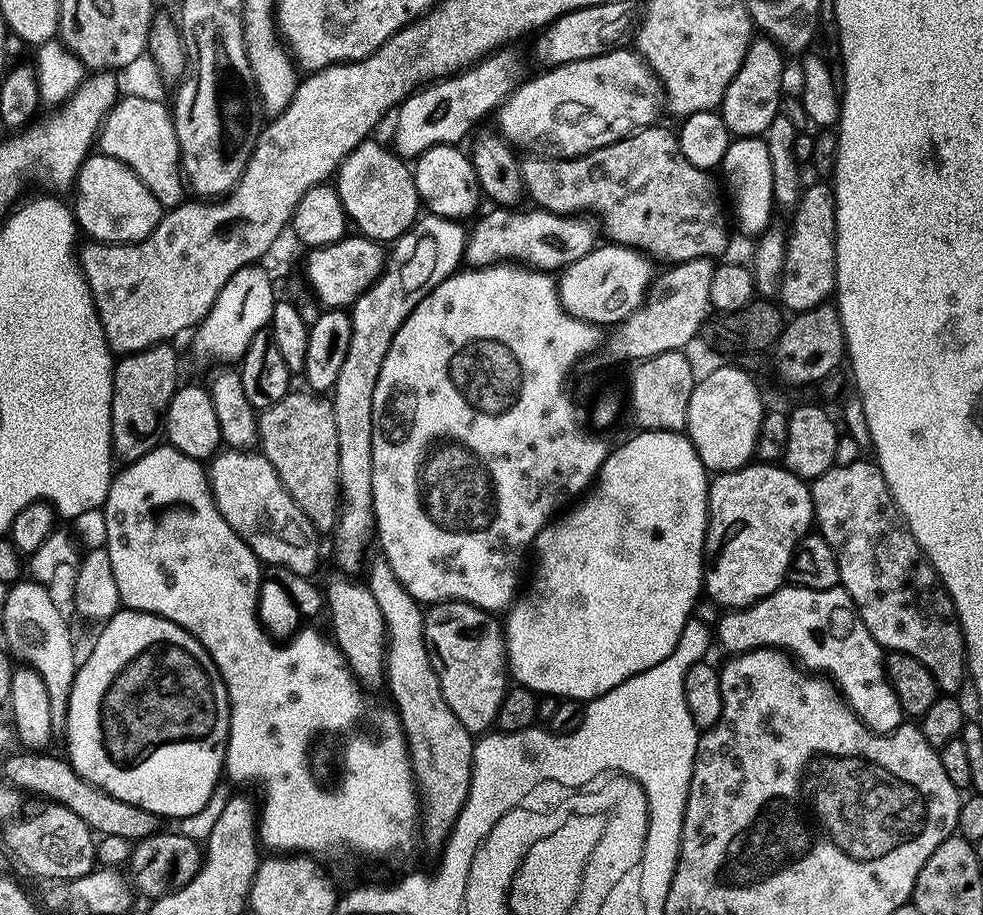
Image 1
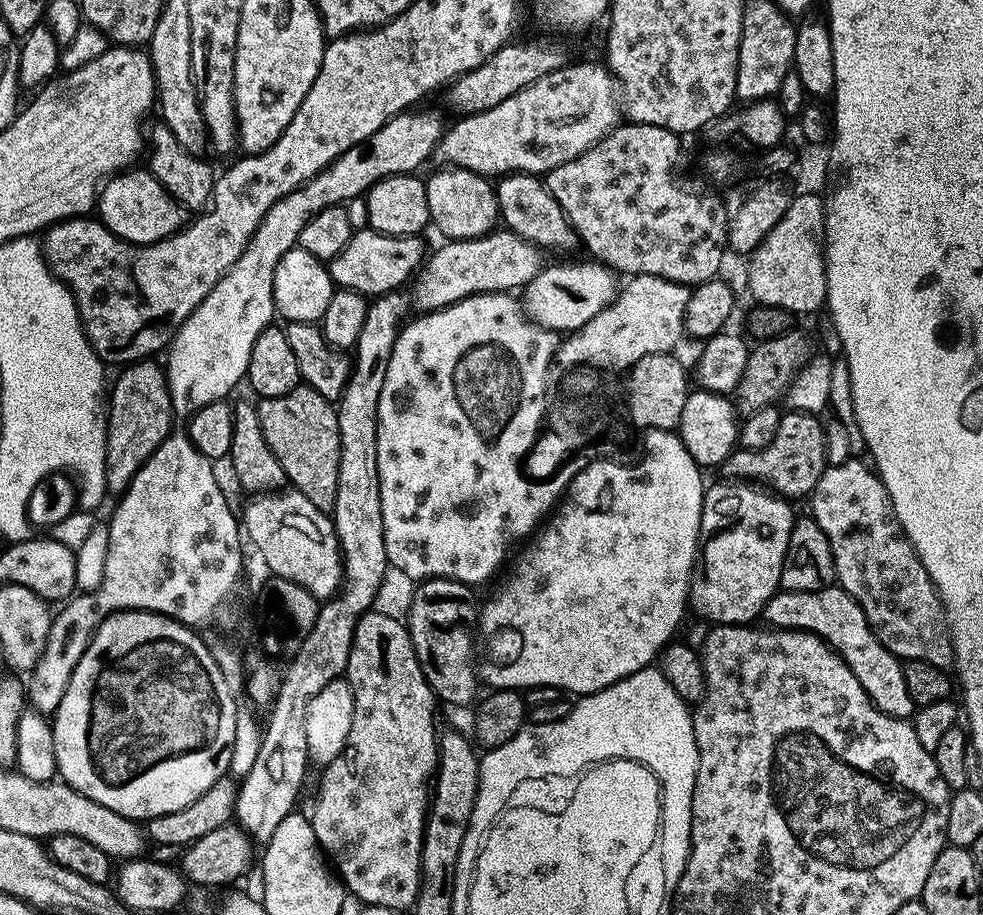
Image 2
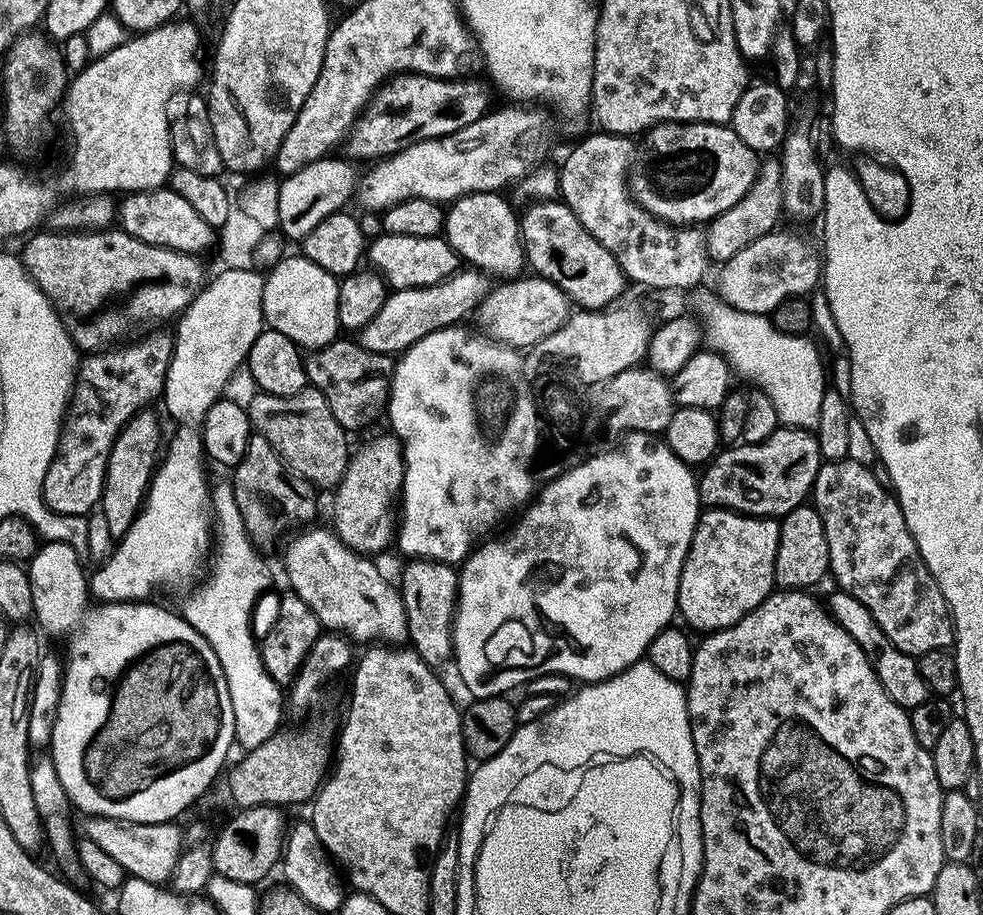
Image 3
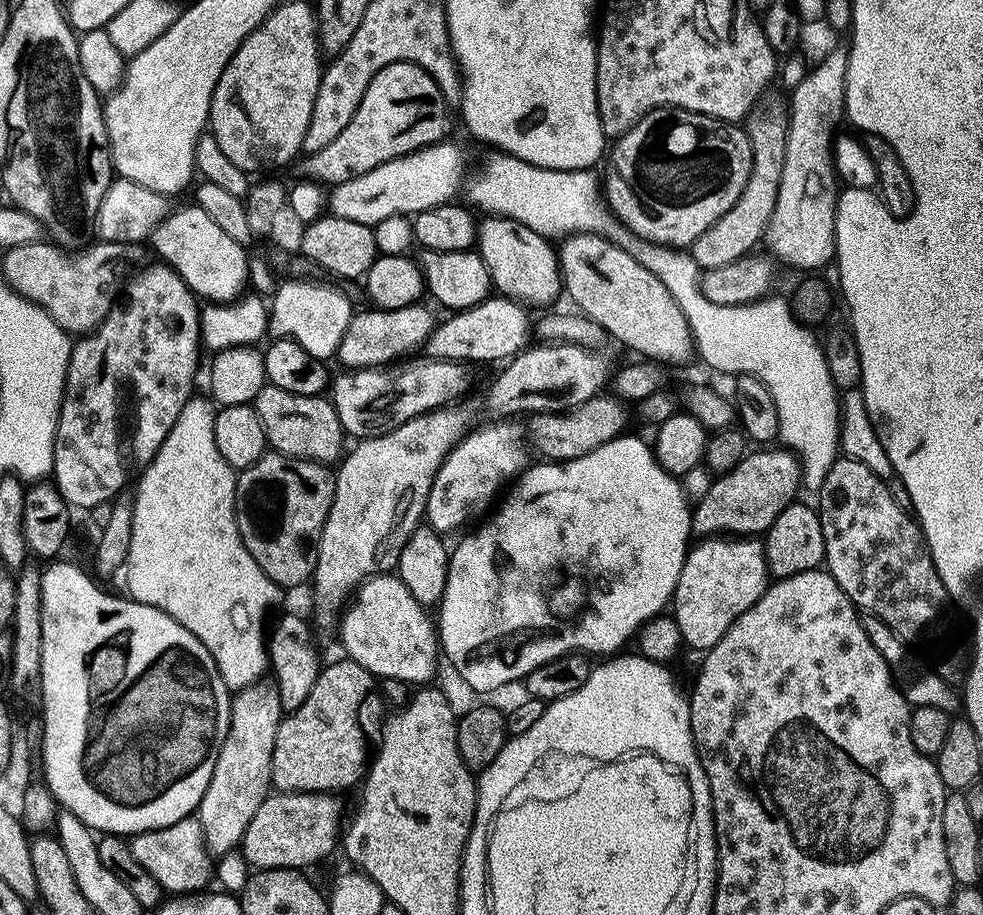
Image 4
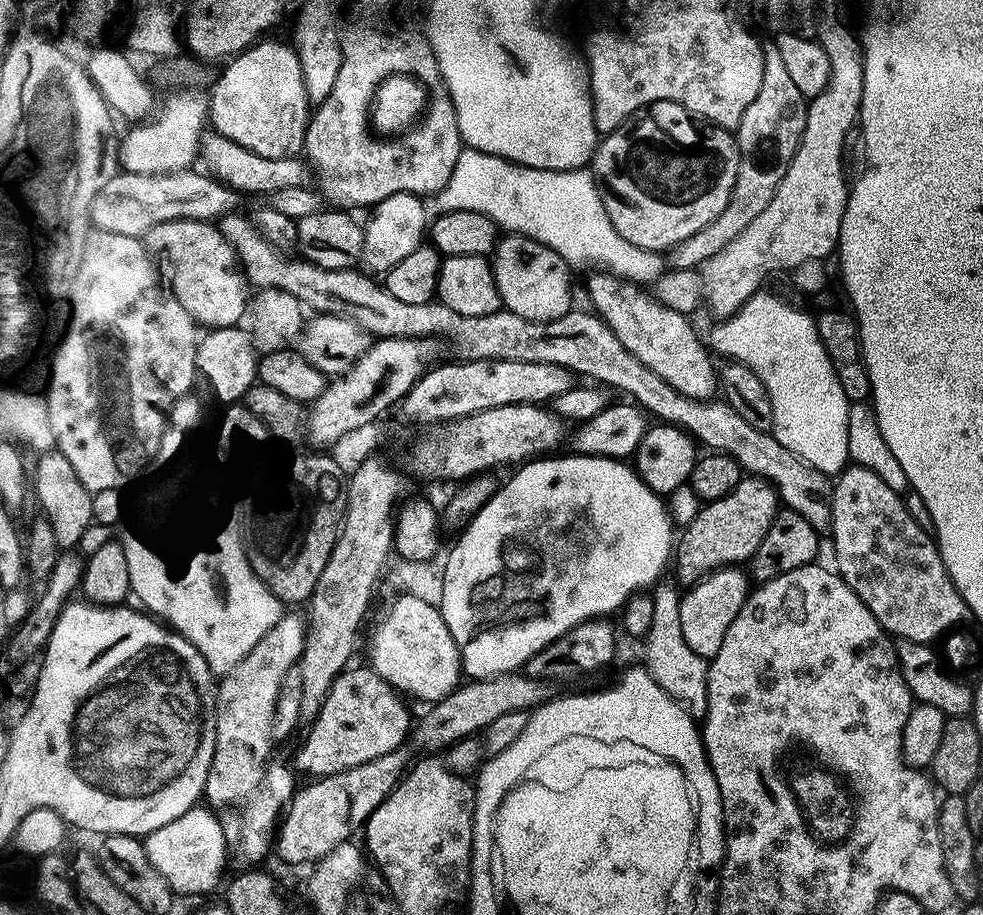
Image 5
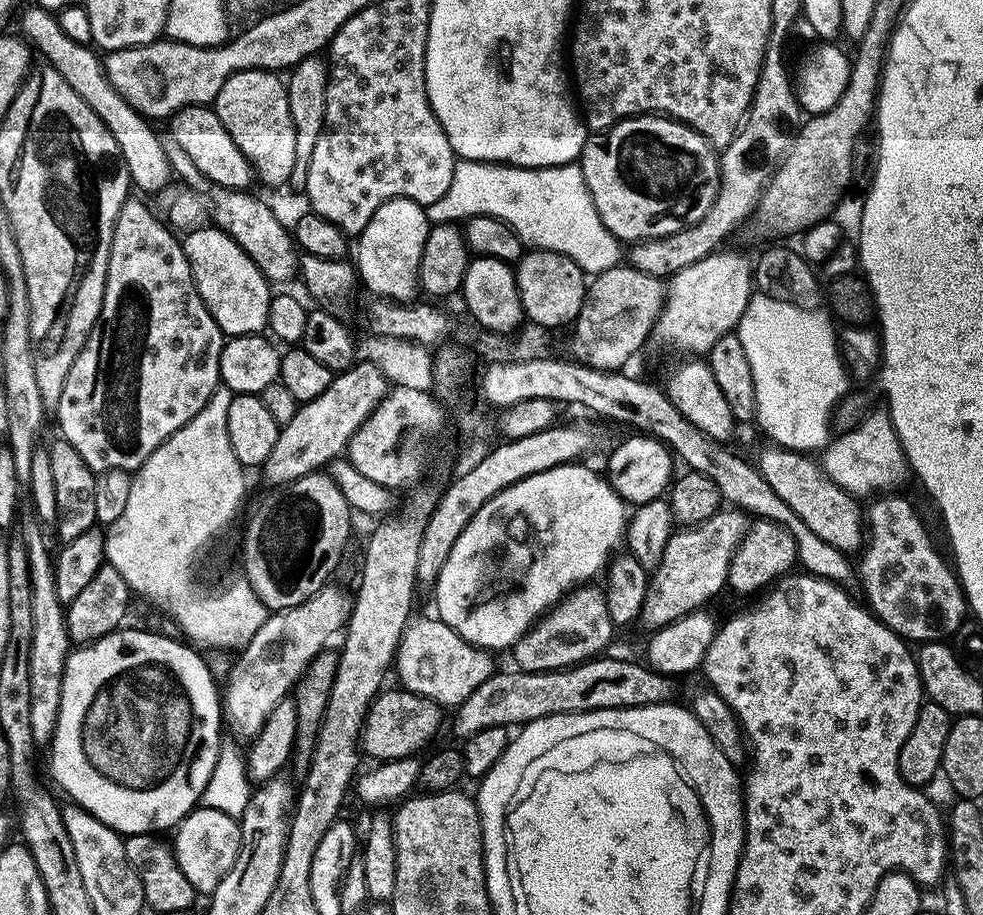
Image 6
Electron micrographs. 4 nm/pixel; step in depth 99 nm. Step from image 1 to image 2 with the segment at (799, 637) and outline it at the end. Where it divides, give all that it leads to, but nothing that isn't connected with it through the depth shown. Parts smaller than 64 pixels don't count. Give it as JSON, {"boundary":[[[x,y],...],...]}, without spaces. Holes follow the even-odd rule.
{"boundary":[[[839,586],[823,588],[817,592],[777,591],[766,602],[763,619],[773,628],[795,628],[797,632],[813,632],[822,638],[854,670],[854,678],[862,682],[862,690],[887,716],[908,720],[915,713],[917,704],[906,690],[904,665],[874,634],[866,614],[855,598]]]}

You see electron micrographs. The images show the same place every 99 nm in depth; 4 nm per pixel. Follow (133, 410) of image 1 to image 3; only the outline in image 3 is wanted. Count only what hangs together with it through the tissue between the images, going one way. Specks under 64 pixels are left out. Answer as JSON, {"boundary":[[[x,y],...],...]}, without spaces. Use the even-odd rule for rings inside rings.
{"boundary":[[[152,410],[136,412],[130,418],[130,422],[126,422],[126,426],[122,426],[118,438],[114,438],[114,446],[110,450],[108,461],[106,462],[105,484],[102,486],[98,505],[98,509],[100,509],[102,514],[106,514],[107,525],[113,538],[124,536],[126,530],[130,530],[136,515],[144,507],[144,497],[148,494],[148,485],[152,483],[152,474],[156,471],[161,456],[162,440],[160,444],[159,418],[152,413]]]}

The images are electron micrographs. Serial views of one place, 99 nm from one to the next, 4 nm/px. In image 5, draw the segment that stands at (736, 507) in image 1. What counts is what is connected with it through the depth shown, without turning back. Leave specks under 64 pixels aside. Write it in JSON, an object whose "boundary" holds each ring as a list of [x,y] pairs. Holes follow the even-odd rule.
{"boundary":[[[740,566],[718,568],[691,585],[680,598],[680,626],[686,646],[705,658],[714,655],[722,646],[722,638],[726,638],[730,622],[734,622],[738,610],[748,599],[749,591],[749,573]]]}

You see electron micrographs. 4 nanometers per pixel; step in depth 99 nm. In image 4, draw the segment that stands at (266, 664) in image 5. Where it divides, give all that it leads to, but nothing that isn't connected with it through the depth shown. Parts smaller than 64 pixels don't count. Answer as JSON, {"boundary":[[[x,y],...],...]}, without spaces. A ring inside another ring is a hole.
{"boundary":[[[257,682],[249,688],[241,688],[232,696],[232,713],[226,730],[226,738],[216,756],[214,774],[210,774],[210,786],[206,786],[206,794],[202,794],[200,799],[198,819],[204,831],[208,854],[213,858],[224,856],[239,845],[250,818],[254,818],[258,806],[262,806],[262,802],[270,794],[271,755],[274,751],[275,734],[282,719],[282,709],[275,683],[264,683]]]}

